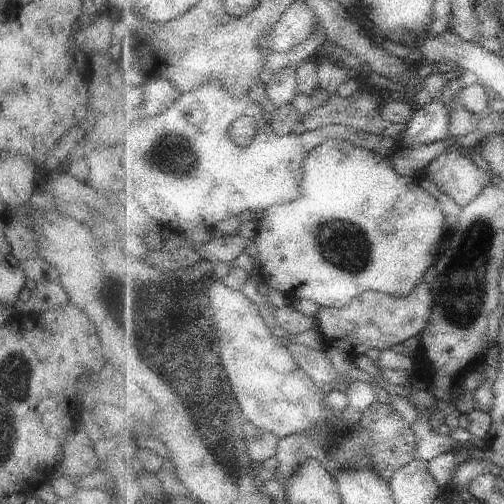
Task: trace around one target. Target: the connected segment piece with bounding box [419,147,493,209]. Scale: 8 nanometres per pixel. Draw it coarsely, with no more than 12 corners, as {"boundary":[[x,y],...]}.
{"boundary":[[458,147],[419,175],[436,182],[462,209],[493,186]]}

